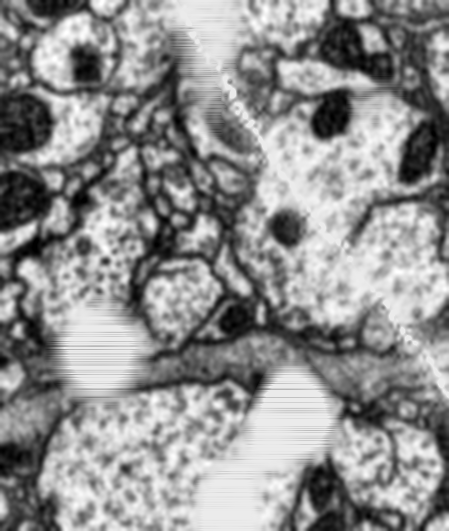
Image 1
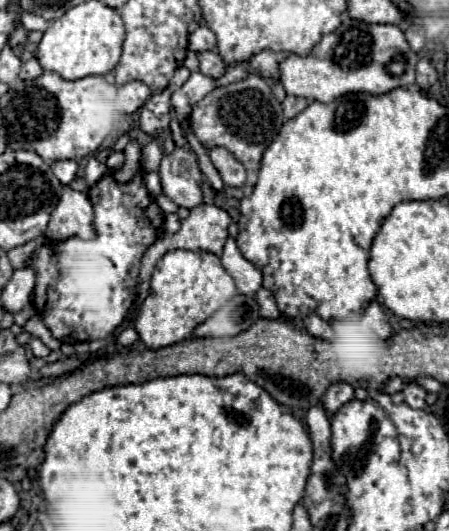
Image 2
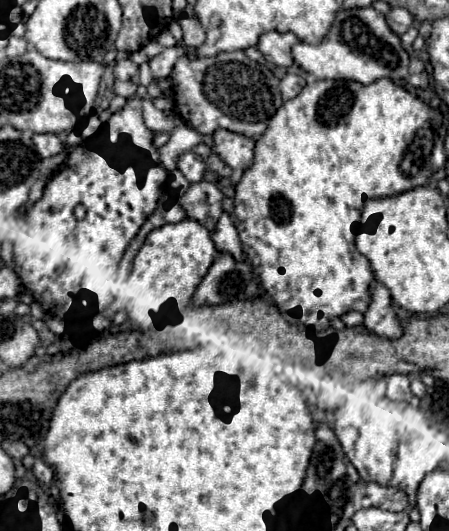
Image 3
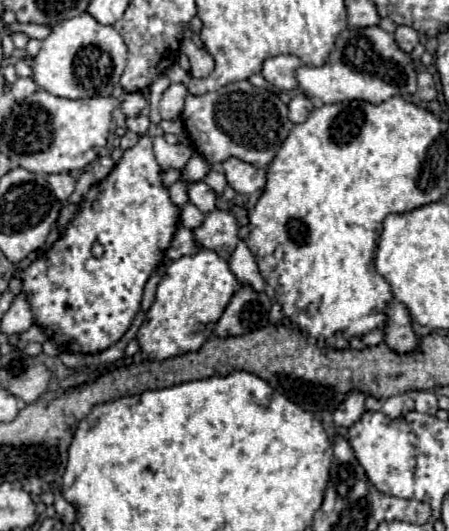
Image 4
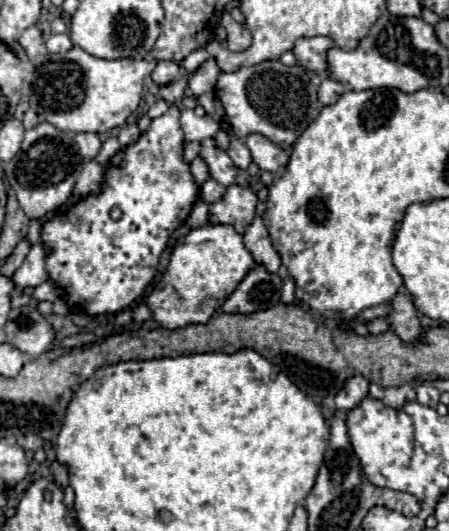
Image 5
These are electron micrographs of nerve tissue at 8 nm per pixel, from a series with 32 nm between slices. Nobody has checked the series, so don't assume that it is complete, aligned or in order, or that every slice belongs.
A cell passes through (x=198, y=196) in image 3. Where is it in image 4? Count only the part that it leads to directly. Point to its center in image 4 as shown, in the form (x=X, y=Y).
(x=219, y=233)

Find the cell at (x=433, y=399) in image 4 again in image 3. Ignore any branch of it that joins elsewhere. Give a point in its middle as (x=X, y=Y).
(x=398, y=387)

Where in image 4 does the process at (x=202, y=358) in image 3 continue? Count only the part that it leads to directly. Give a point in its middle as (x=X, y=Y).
(x=204, y=486)

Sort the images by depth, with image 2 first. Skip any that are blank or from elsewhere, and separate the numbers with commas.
2, 1, 5, 4, 3

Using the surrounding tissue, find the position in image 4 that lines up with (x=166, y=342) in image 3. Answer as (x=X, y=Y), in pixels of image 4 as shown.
(x=179, y=371)

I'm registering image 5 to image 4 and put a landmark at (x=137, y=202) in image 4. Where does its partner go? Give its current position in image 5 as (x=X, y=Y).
(x=160, y=170)

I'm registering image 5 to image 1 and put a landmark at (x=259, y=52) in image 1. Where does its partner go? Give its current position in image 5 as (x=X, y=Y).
(x=310, y=41)

